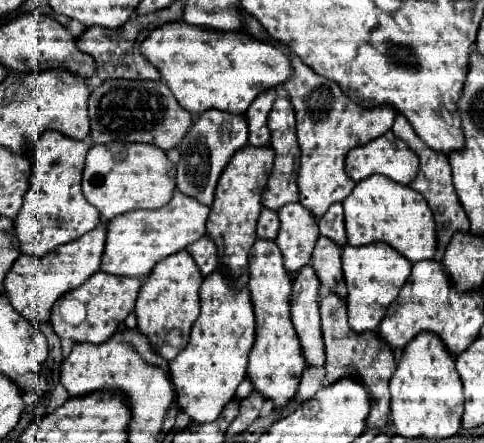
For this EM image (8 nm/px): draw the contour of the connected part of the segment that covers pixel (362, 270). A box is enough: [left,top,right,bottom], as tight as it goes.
[342,244,412,332]

